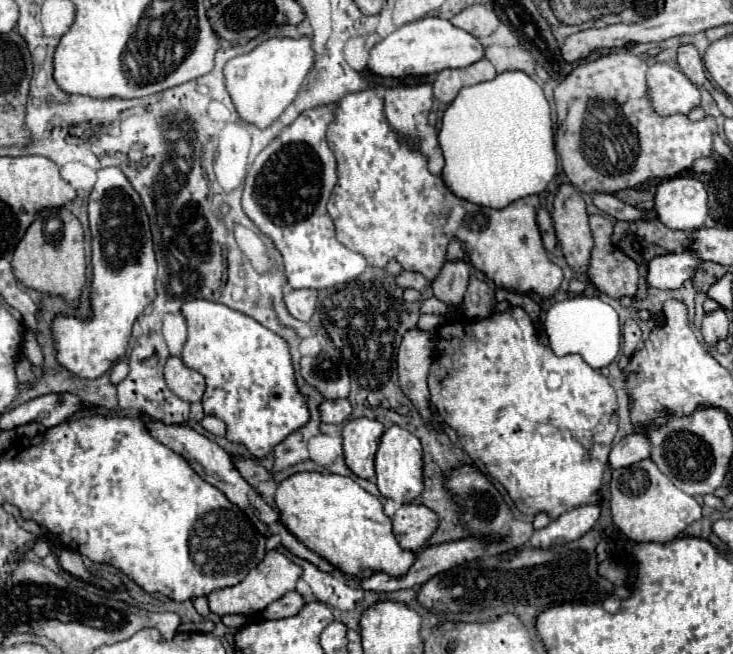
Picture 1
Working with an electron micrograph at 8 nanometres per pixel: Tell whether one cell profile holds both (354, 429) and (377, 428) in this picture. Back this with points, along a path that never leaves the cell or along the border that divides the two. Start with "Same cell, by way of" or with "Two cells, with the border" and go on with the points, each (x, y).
Same cell, by way of (365, 425)

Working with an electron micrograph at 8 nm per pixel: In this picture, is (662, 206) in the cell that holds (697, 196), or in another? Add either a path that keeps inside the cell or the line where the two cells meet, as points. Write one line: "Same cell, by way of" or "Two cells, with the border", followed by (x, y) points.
Same cell, by way of (697, 197), (676, 211)

